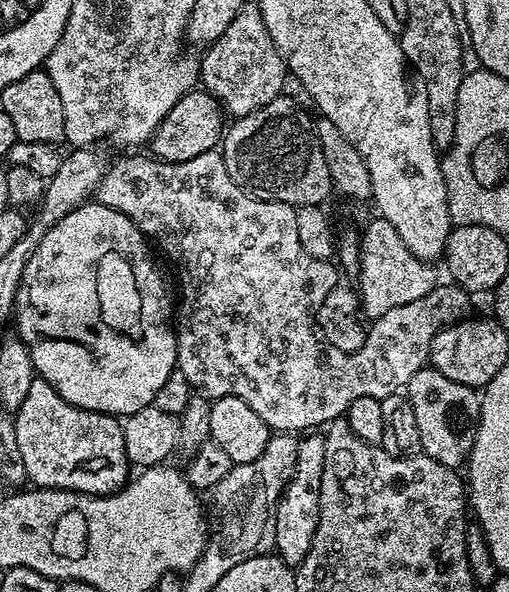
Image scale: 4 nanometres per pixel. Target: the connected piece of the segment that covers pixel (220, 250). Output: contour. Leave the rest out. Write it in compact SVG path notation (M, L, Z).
M216 150L198 154L198 158L190 158L186 162L166 162L156 159L151 154L124 156L121 160L114 161L113 164L111 161L105 167L103 176L95 186L94 200L95 203L102 206L110 206L110 210L118 210L118 214L126 214L126 218L130 218L130 222L138 226L140 233L148 237L157 249L160 247L168 255L169 262L176 267L176 276L180 279L180 300L178 296L178 307L174 312L176 366L178 371L186 374L186 382L190 382L190 386L197 393L209 398L218 396L242 398L242 402L246 402L250 410L255 410L258 418L262 418L262 422L266 422L268 429L276 434L304 434L309 430L323 429L329 422L341 419L347 413L350 402L354 402L354 398L378 398L382 401L388 396L403 393L408 387L410 378L414 378L417 370L425 367L426 361L431 357L432 343L441 328L448 328L471 313L468 311L472 308L473 297L468 291L451 282L445 282L445 284L440 282L430 290L430 294L416 299L415 302L406 302L406 306L398 306L382 314L380 319L371 321L364 338L364 345L358 351L338 350L338 346L334 346L334 342L330 342L326 334L322 334L316 321L316 315L322 306L322 298L326 298L326 294L330 294L330 290L334 290L337 286L337 265L332 260L310 258L310 254L302 250L302 242L298 242L296 208L286 202L260 200L242 186L238 186L238 182L234 182L234 178L230 178L226 170L223 155Z

